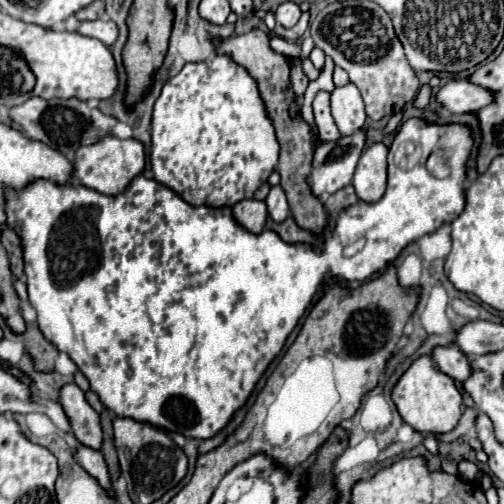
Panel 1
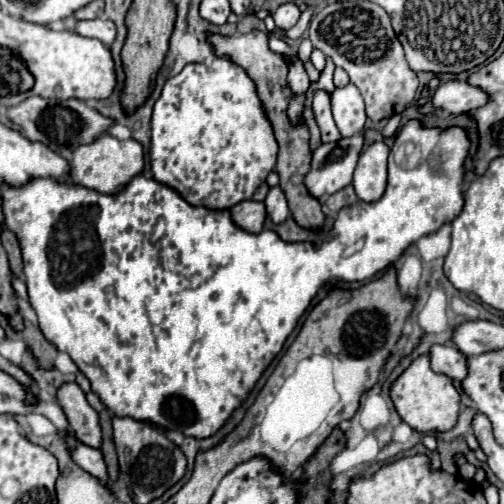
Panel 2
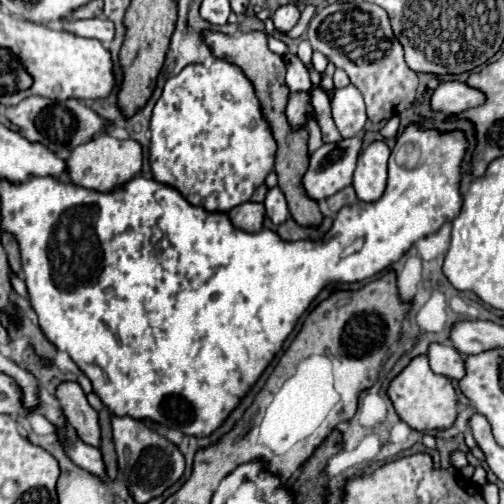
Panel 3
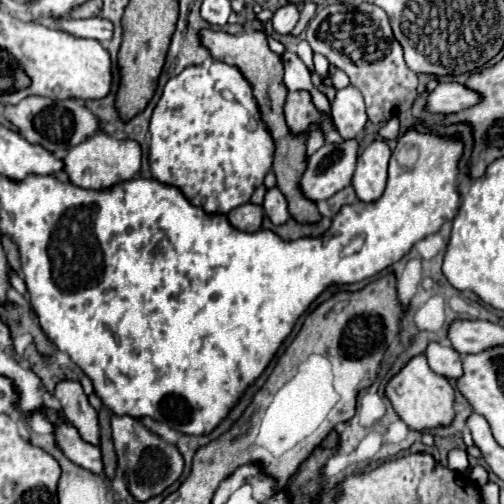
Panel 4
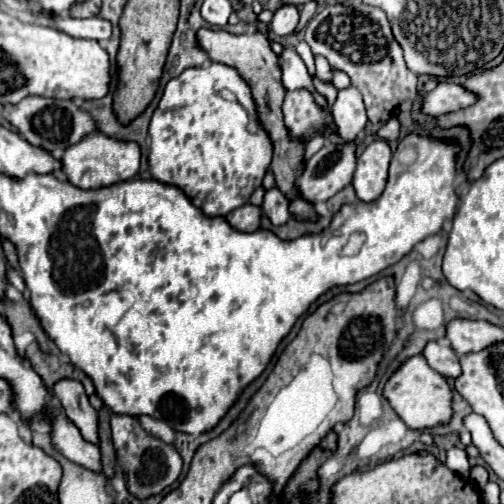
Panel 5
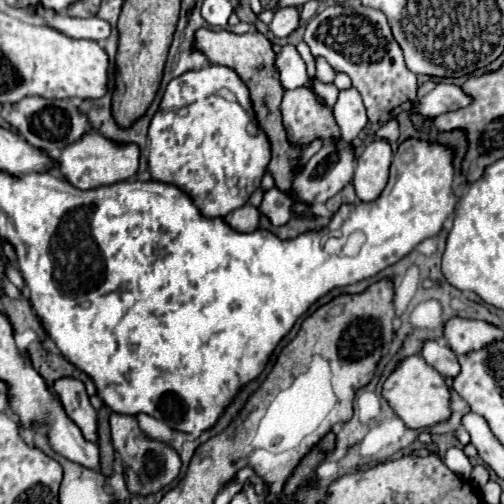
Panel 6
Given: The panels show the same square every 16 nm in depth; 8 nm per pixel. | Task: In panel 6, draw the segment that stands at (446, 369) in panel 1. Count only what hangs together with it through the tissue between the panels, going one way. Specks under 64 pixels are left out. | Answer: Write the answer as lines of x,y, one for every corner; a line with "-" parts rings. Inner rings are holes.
428,340
420,354
442,376
456,378
460,374
458,356
456,356
456,352
452,352
452,348
446,342
442,342
442,340

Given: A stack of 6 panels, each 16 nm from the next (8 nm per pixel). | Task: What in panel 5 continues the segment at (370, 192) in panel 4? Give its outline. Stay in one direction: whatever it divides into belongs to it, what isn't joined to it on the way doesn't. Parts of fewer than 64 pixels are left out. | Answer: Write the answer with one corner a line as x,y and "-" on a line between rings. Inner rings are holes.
374,140
358,158
352,186
362,202
378,200
386,188
392,150
384,140

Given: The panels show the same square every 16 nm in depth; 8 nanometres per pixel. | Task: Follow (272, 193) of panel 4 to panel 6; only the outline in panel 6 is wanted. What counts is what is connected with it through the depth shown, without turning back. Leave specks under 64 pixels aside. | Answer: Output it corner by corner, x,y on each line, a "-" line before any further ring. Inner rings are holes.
272,188
264,194
260,212
266,214
274,226
282,226
292,218
290,204
292,204
292,200
284,192
280,192
278,188

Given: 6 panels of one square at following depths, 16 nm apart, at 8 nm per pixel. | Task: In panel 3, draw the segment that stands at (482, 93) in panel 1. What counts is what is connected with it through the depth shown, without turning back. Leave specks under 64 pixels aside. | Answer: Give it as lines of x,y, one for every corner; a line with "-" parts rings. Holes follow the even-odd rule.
444,82
434,94
430,94
432,110
444,110
450,114
466,112
468,108
476,108
484,104
484,92
476,92
476,88
468,88
466,82

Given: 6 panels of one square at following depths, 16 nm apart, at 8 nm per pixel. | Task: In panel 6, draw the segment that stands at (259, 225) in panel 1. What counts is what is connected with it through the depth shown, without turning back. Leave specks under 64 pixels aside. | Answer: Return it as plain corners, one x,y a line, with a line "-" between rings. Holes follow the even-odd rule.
246,204
242,208
232,210
228,216
224,216
224,220
238,232
254,232
260,224
260,210
256,206

